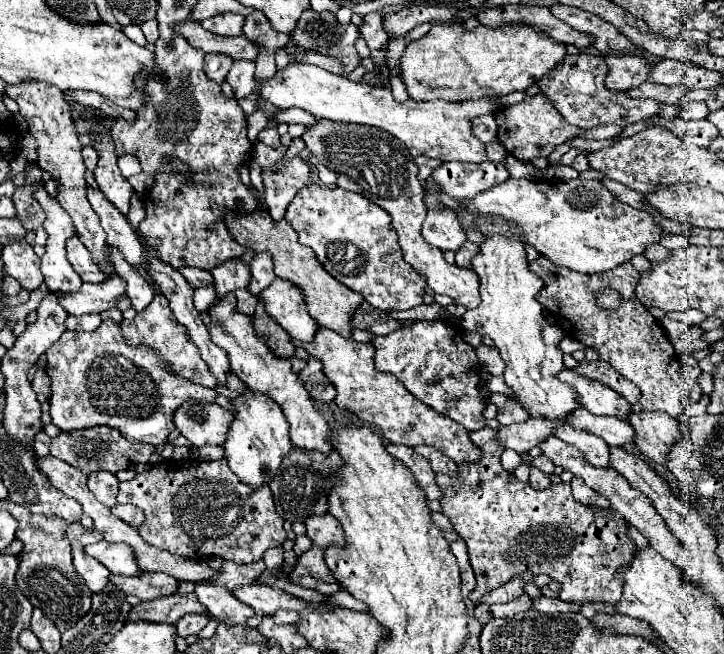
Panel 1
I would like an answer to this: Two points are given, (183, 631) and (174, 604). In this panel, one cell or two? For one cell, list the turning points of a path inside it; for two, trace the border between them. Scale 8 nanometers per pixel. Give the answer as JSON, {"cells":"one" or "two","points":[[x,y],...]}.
{"cells":"two","points":[[175,625],[182,617],[184,617],[184,615],[195,613],[208,616]]}

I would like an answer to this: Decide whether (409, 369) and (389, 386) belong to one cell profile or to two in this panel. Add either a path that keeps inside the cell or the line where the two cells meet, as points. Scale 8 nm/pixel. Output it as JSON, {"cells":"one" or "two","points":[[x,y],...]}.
{"cells":"two","points":[[374,348],[376,369],[381,372],[393,373],[398,378],[398,381],[414,397],[417,397],[428,406]]}

